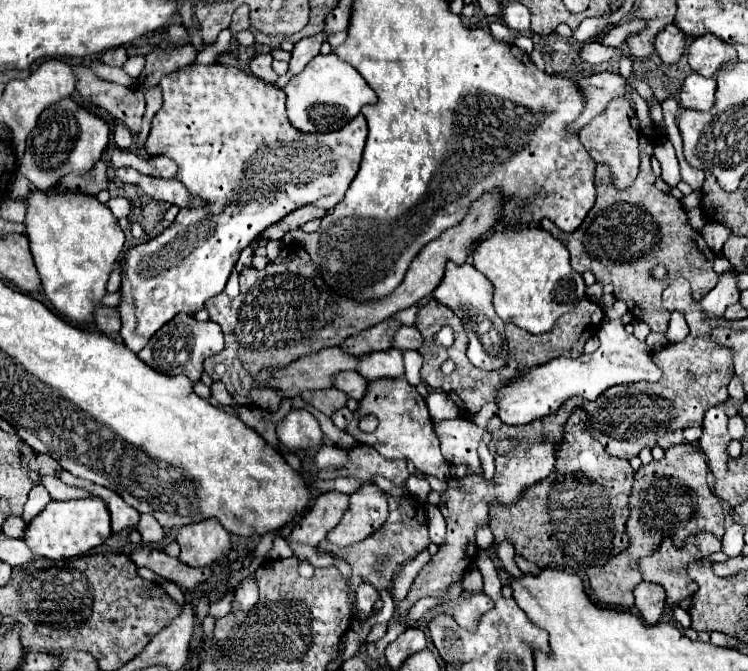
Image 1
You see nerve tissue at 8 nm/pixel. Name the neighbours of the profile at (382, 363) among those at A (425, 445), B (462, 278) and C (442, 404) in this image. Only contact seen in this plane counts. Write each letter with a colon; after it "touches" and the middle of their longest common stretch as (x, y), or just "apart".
A: touches (386, 379)
B: apart
C: apart

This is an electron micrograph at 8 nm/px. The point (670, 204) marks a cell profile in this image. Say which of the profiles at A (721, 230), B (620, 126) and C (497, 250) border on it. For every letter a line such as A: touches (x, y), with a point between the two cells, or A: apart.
A: touches (707, 244)
B: touches (636, 176)
C: touches (564, 245)

